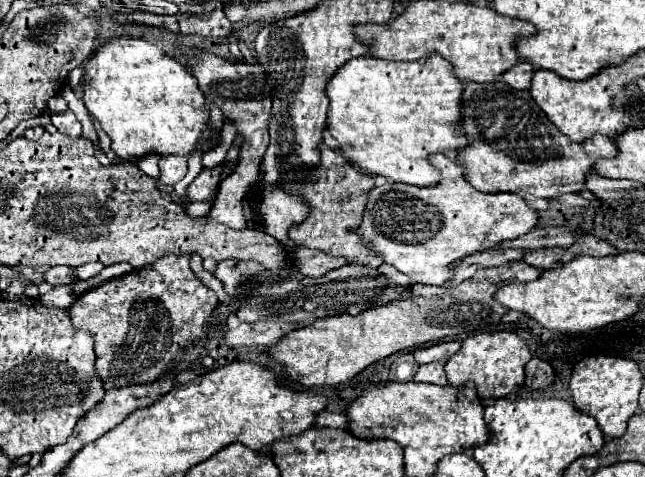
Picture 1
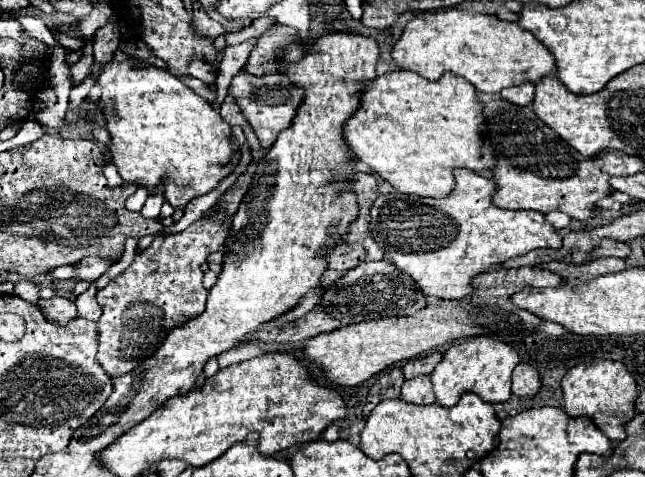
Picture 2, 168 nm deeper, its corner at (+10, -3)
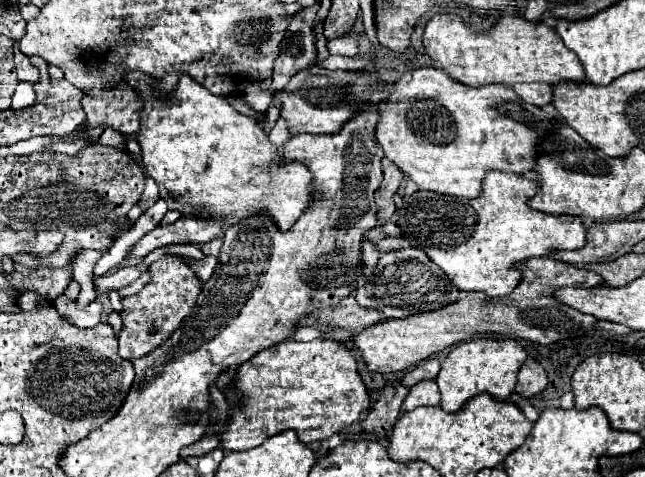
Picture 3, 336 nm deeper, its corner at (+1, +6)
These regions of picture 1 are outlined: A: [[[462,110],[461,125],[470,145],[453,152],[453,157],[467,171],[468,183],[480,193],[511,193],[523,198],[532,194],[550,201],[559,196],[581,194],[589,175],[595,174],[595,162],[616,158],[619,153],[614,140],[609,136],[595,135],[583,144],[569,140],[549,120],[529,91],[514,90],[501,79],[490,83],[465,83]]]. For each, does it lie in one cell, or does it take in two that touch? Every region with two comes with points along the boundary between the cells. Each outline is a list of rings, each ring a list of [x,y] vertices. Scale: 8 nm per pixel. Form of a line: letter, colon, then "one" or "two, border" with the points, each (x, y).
A: one

